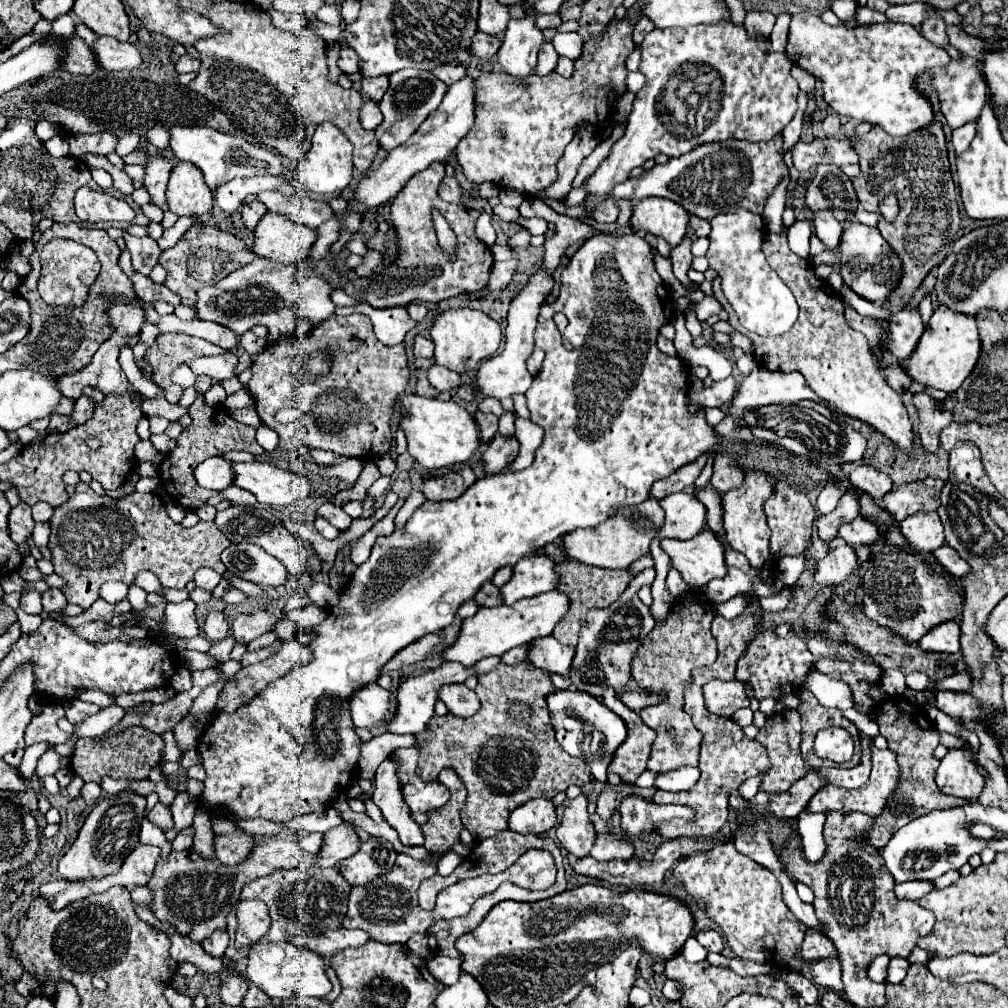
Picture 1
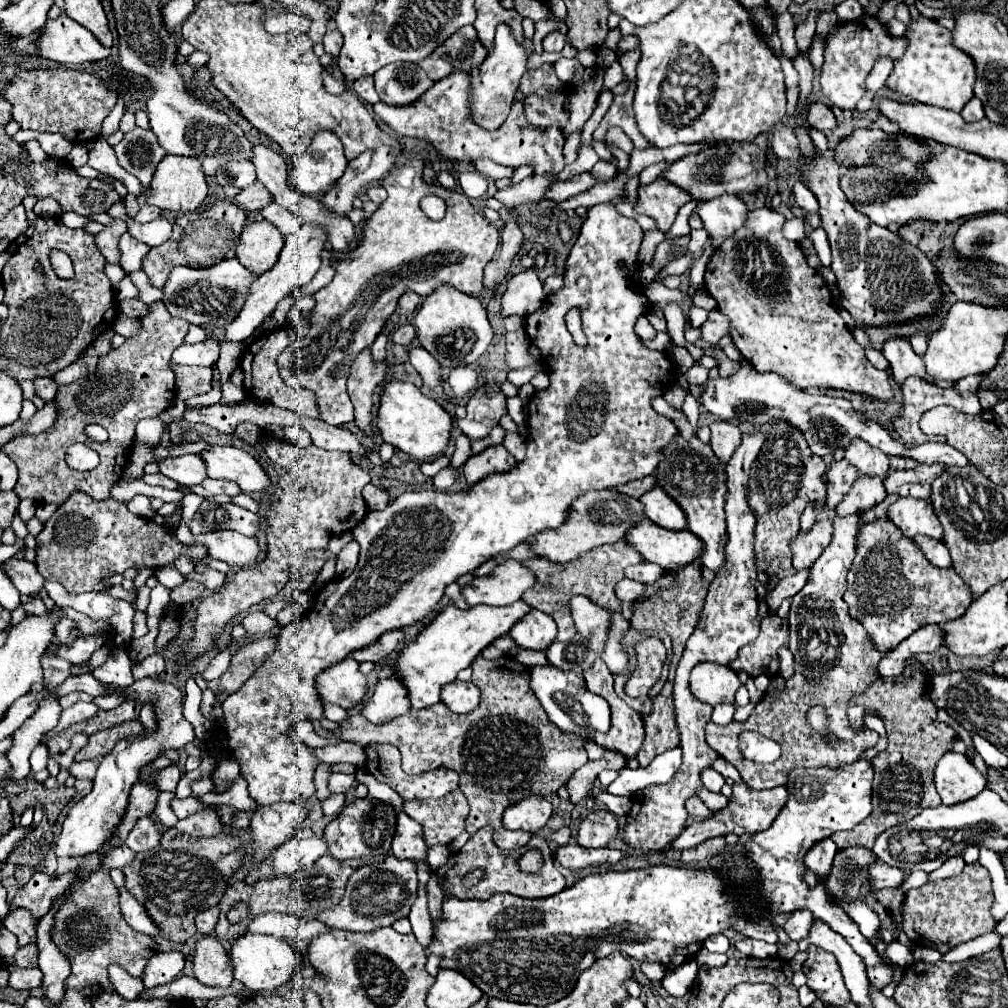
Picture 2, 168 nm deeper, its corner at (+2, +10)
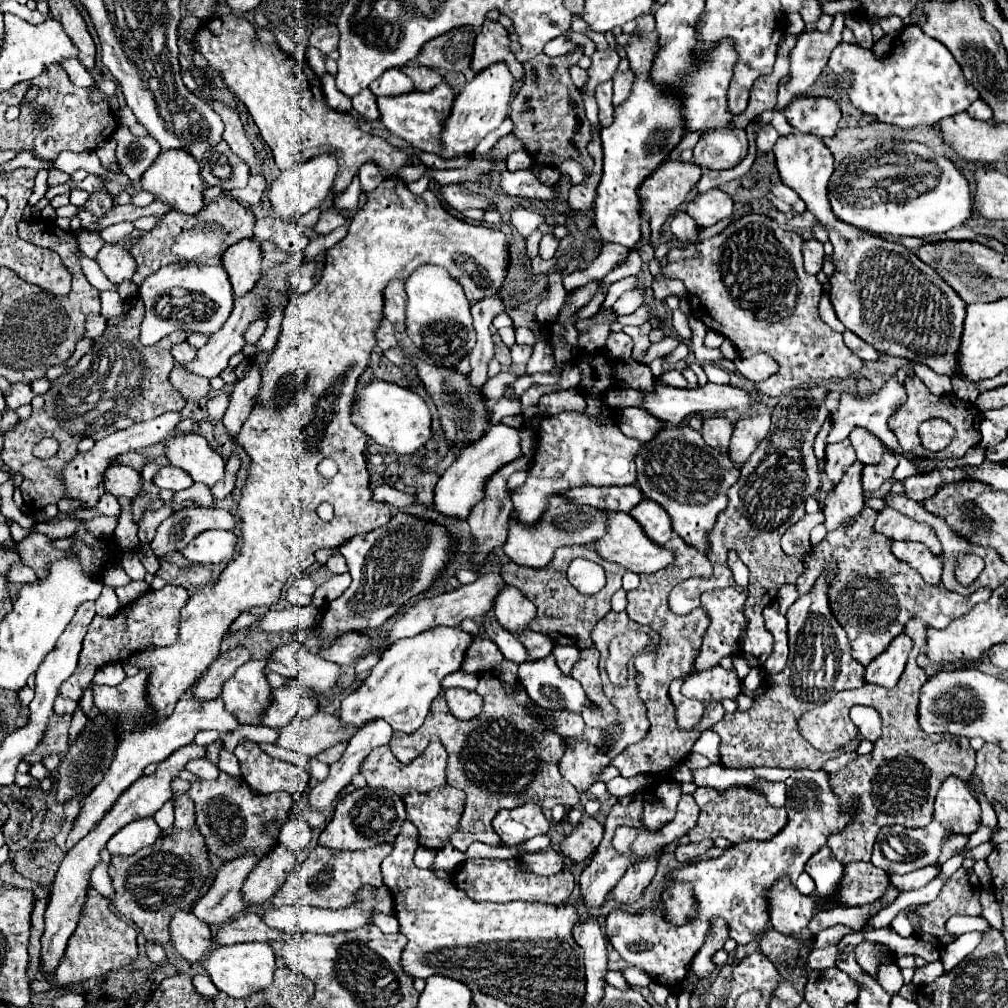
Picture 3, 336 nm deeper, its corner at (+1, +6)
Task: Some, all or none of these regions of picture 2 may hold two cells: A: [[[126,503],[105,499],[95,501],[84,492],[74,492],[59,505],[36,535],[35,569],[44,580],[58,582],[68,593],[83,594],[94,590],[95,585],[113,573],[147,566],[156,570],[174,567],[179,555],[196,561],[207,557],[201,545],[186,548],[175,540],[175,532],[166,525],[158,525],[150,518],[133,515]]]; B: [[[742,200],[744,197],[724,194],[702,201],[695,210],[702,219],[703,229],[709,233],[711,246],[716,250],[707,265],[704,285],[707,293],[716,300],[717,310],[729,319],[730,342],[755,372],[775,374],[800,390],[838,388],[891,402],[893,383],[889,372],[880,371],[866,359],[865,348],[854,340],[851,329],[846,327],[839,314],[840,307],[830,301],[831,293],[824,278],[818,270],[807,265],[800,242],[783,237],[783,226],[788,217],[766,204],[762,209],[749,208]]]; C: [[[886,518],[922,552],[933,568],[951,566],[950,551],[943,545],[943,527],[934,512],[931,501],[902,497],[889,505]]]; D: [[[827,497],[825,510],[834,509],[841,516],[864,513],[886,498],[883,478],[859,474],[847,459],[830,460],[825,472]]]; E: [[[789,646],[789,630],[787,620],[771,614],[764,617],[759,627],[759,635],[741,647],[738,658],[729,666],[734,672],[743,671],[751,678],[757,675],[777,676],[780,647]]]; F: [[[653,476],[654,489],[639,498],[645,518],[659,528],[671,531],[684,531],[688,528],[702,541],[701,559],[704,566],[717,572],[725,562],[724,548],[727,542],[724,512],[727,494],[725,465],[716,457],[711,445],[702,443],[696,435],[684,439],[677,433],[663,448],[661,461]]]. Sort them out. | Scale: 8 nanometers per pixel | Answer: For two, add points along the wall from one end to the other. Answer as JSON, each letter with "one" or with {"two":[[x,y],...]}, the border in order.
{"A":"one","B":{"two":[[748,207],[743,223],[715,248]]},"C":{"two":[[910,537],[916,534],[924,534],[940,540]]},"D":{"two":[[859,474],[851,484],[849,491],[834,507],[835,509]]},"E":"one","F":{"two":[[655,486],[658,486],[678,506],[683,513],[687,527]]}}

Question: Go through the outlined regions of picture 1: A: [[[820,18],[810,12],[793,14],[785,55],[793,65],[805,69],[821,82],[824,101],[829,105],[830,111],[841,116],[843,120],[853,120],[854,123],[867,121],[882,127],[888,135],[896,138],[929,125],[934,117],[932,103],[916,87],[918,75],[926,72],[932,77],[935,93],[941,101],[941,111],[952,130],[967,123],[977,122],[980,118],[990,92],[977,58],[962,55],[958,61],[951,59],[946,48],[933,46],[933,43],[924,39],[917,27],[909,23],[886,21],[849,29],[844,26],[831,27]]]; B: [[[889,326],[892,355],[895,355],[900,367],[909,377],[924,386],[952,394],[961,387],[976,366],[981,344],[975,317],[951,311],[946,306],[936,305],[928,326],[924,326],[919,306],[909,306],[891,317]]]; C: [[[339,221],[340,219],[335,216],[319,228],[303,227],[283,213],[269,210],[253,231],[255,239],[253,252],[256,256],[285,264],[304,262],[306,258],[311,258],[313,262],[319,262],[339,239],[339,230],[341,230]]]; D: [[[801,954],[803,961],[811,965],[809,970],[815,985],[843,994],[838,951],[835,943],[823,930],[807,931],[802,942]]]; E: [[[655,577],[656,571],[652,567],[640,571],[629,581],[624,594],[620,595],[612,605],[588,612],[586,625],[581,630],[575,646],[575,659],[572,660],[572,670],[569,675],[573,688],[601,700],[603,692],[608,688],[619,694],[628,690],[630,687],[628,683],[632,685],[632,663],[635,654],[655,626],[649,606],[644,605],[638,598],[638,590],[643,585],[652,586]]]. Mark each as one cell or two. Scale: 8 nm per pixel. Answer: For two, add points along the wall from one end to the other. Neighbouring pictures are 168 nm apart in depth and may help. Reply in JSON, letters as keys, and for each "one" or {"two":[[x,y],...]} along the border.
{"A":{"two":[[952,59],[943,66],[933,67],[929,72]]},"B":{"two":[[925,326],[911,352],[900,363]]},"C":{"two":[[316,228],[315,230],[318,235],[311,245],[308,253],[309,257]]},"D":{"two":[[836,958],[824,958],[811,965]]},"E":"one"}

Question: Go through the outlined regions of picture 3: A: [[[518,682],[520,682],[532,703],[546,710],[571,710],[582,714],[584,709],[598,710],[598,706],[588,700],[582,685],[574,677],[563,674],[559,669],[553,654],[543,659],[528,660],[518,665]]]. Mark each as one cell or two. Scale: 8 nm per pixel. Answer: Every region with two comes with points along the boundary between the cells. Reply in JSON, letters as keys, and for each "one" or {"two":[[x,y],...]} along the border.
{"A":"one"}

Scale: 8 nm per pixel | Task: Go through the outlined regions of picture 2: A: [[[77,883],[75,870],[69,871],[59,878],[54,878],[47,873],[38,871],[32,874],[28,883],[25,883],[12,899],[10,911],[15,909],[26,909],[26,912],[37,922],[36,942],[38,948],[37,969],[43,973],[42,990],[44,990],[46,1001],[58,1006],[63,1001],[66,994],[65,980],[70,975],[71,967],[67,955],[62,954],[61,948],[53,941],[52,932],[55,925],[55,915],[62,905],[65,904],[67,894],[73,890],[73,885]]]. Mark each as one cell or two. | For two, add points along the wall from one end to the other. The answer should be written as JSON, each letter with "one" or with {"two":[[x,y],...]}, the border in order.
{"A":{"two":[[72,886],[60,893],[51,902],[48,910],[38,922]]}}

